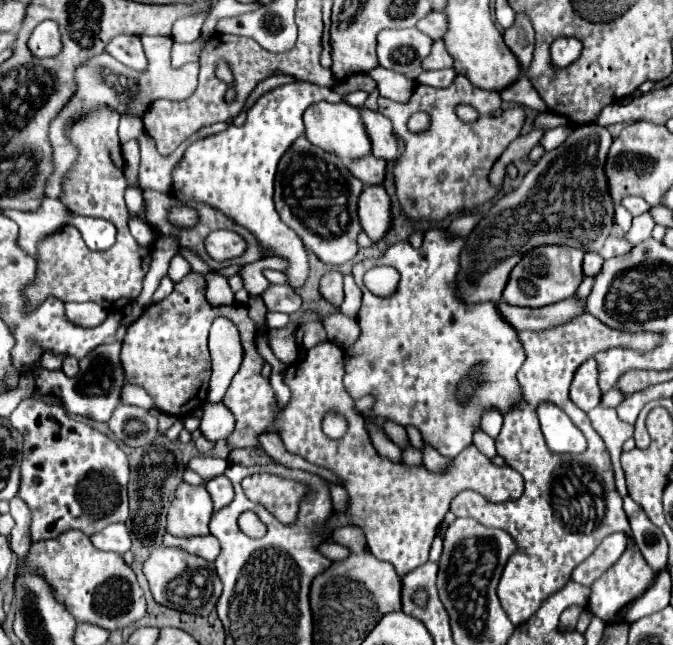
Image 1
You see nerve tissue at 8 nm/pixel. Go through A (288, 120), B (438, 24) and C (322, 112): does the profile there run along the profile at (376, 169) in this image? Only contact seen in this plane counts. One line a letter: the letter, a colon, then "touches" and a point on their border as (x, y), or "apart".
A: apart
B: apart
C: touches (359, 158)

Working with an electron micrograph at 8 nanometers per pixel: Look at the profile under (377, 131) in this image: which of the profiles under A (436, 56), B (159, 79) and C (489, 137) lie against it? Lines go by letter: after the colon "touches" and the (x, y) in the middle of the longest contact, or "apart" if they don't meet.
A: apart
B: apart
C: touches (391, 123)

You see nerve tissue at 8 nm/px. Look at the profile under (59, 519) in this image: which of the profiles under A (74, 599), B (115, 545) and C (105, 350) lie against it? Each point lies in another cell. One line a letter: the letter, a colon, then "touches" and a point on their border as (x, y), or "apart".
A: touches (62, 534)
B: touches (107, 526)
C: touches (67, 412)

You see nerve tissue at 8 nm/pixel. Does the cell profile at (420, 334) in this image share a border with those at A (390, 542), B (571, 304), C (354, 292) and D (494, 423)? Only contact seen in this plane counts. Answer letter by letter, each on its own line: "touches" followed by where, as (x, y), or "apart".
A: touches (343, 377)
B: touches (505, 318)
C: touches (360, 290)
D: touches (486, 411)

